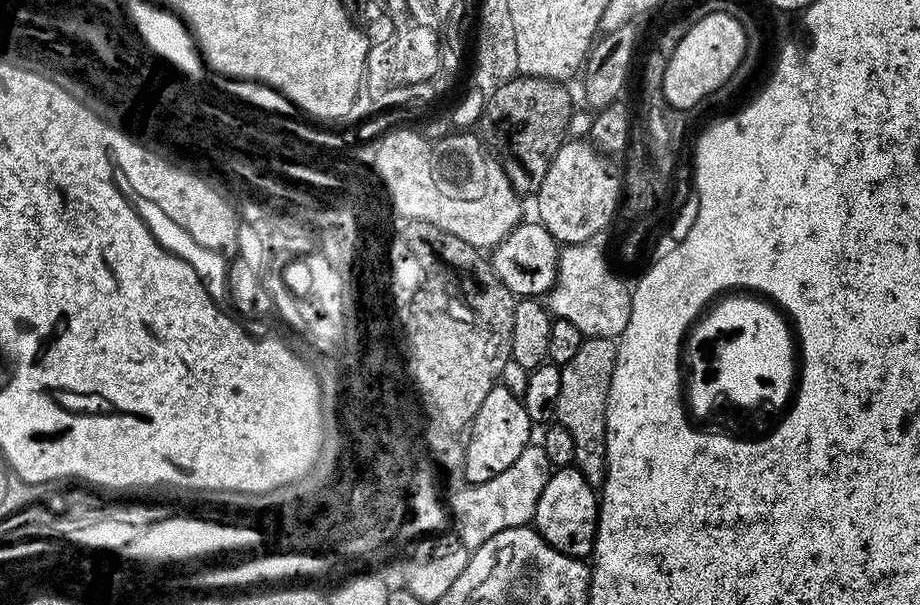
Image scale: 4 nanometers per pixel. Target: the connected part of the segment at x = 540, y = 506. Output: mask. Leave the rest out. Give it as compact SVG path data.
M575 466L560 467L553 471L550 482L542 492L542 496L535 501L534 529L547 542L551 549L558 554L566 554L576 560L584 560L595 549L596 531L599 528L599 497L594 492L595 487L587 481L585 476Z

